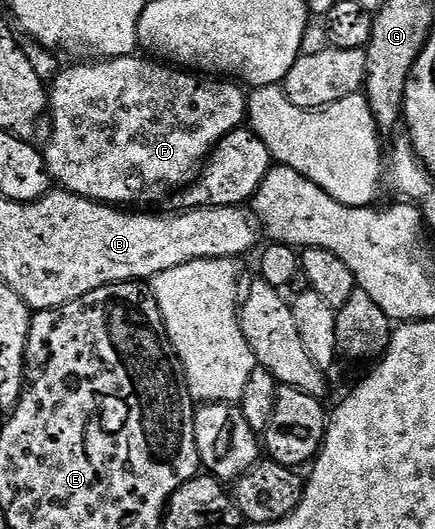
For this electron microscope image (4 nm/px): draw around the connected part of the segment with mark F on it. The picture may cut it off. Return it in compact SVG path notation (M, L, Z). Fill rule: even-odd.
M139 54L123 55L117 59L104 57L96 61L100 63L80 63L77 67L65 66L60 75L51 80L50 119L52 115L52 132L48 135L48 144L43 144L42 154L48 166L48 174L63 190L87 199L93 199L95 203L132 205L135 199L140 199L143 195L152 195L155 191L168 191L171 187L183 188L197 174L201 164L211 155L216 142L245 122L248 114L248 100L243 86L232 81L225 81L220 77L201 77L199 74L177 69L167 62L157 61L152 57L140 58Z

